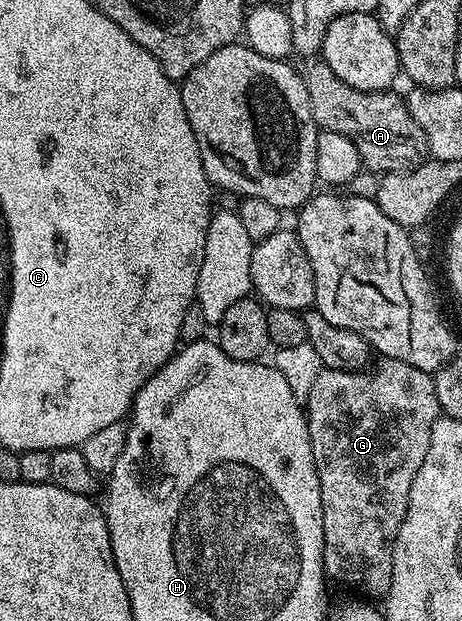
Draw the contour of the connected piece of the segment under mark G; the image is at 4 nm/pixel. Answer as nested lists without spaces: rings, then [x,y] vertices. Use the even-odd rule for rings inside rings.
[[[385,357],[377,360],[379,363],[373,364],[374,371],[371,369],[363,369],[361,371],[341,371],[340,369],[323,369],[316,377],[316,382],[312,385],[312,393],[308,393],[308,397],[304,401],[304,410],[306,413],[306,424],[308,425],[308,437],[312,445],[312,461],[316,465],[316,473],[320,481],[320,501],[322,502],[322,528],[324,529],[324,549],[322,550],[322,568],[326,571],[327,580],[343,583],[346,587],[351,587],[354,591],[359,591],[359,596],[365,597],[370,601],[385,600],[388,589],[392,585],[392,549],[396,541],[396,533],[400,529],[400,525],[404,521],[404,517],[408,513],[408,495],[412,493],[412,481],[416,481],[416,473],[420,473],[420,465],[424,465],[424,453],[428,453],[428,441],[432,437],[432,425],[440,418],[438,410],[438,402],[436,401],[436,385],[434,384],[433,374],[429,371],[421,371],[416,369],[416,365],[408,365],[404,361],[396,361],[395,359],[387,359]]]

